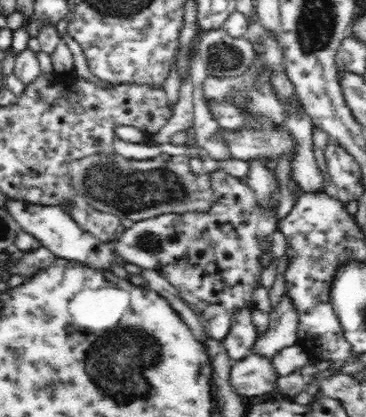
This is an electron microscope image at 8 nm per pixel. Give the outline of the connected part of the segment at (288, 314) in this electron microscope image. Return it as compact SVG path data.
M282 298L269 315L270 325L266 332L257 334L248 352L248 355L256 355L264 360L271 360L278 352L295 346L298 342L298 316L286 298Z

